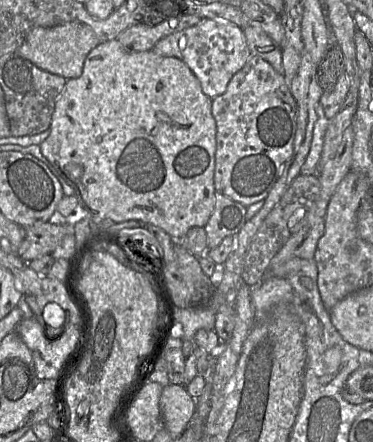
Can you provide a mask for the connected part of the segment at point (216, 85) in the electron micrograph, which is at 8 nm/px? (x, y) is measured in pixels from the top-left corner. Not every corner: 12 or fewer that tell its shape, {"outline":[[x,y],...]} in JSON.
{"outline":[[198,24],[159,40],[211,99],[252,56],[243,29]]}

